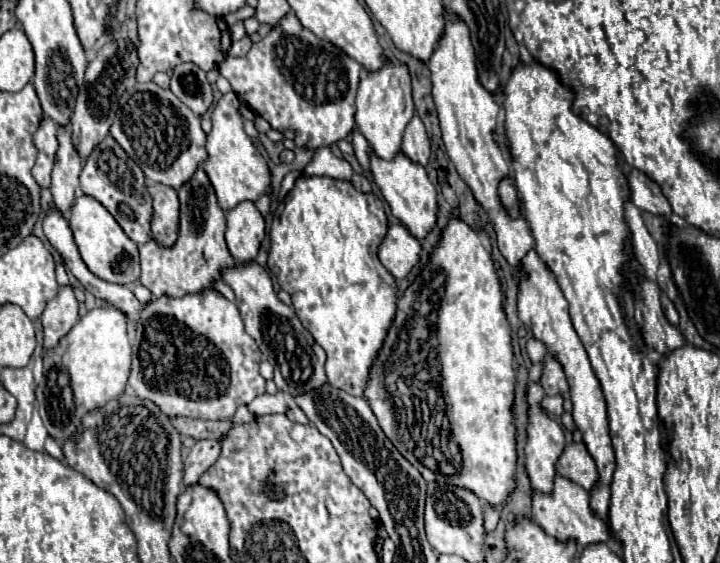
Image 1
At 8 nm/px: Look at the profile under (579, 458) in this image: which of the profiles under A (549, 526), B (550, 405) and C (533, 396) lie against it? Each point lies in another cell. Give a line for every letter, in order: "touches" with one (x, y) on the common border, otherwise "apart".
A: touches (572, 481)
B: apart
C: touches (559, 455)

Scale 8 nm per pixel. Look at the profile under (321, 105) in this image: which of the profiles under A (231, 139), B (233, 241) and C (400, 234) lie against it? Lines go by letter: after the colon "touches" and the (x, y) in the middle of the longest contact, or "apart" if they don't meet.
A: touches (237, 96)
B: apart
C: apart

